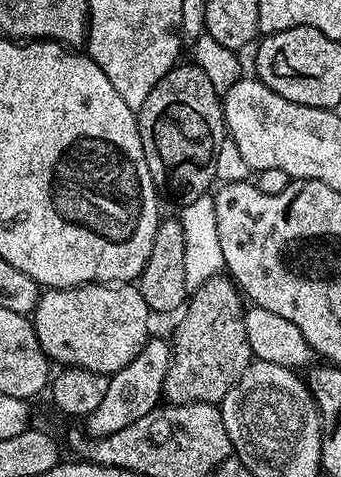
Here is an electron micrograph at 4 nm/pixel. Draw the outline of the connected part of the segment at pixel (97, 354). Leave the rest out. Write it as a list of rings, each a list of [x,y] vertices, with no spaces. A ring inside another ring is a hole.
[[[90,282],[88,286],[70,286],[64,290],[44,289],[35,305],[33,321],[37,340],[52,363],[63,368],[76,366],[110,376],[125,368],[125,364],[129,364],[147,347],[153,315],[138,285]]]

